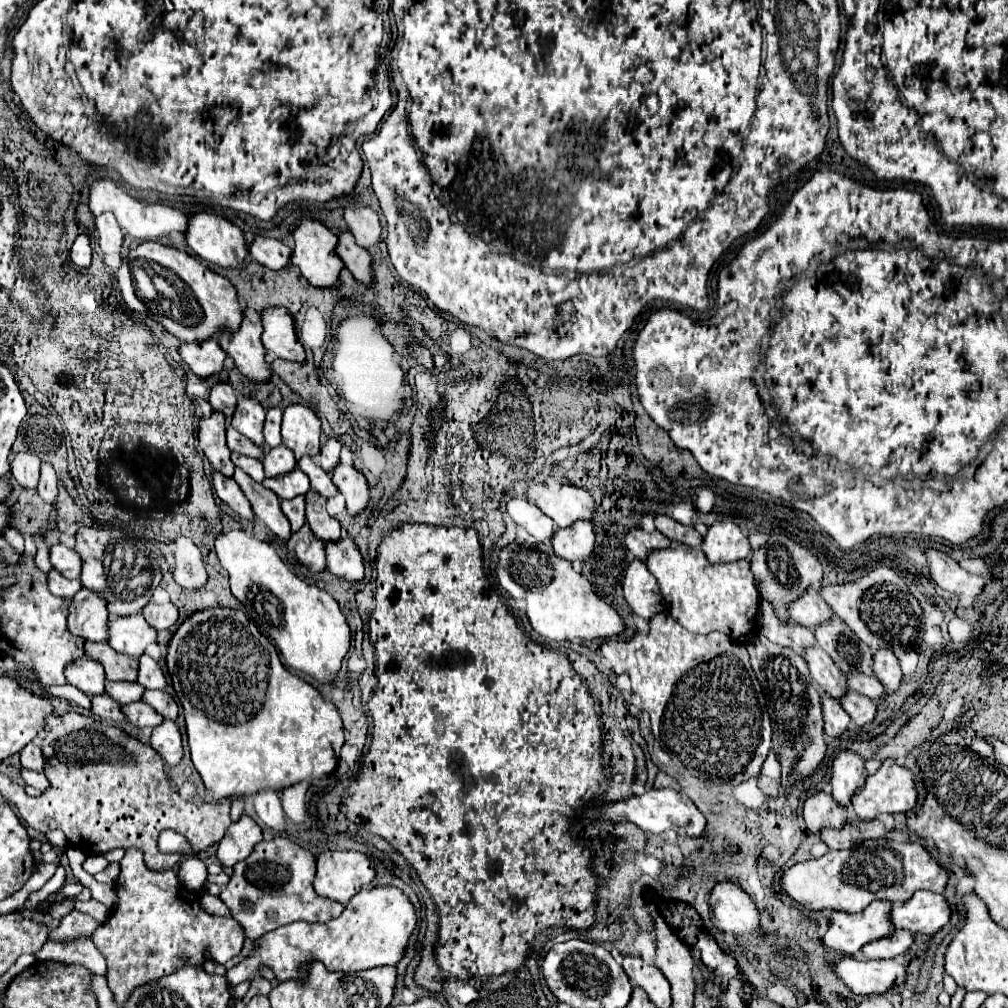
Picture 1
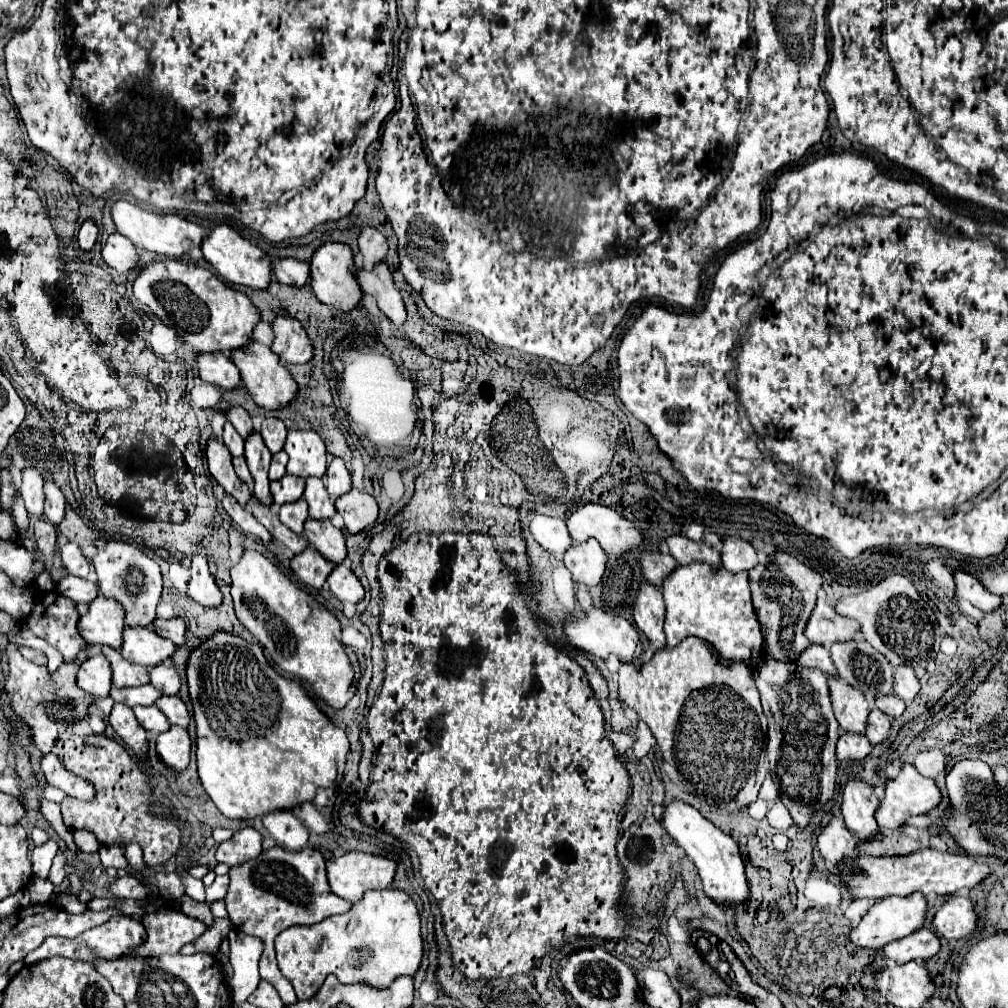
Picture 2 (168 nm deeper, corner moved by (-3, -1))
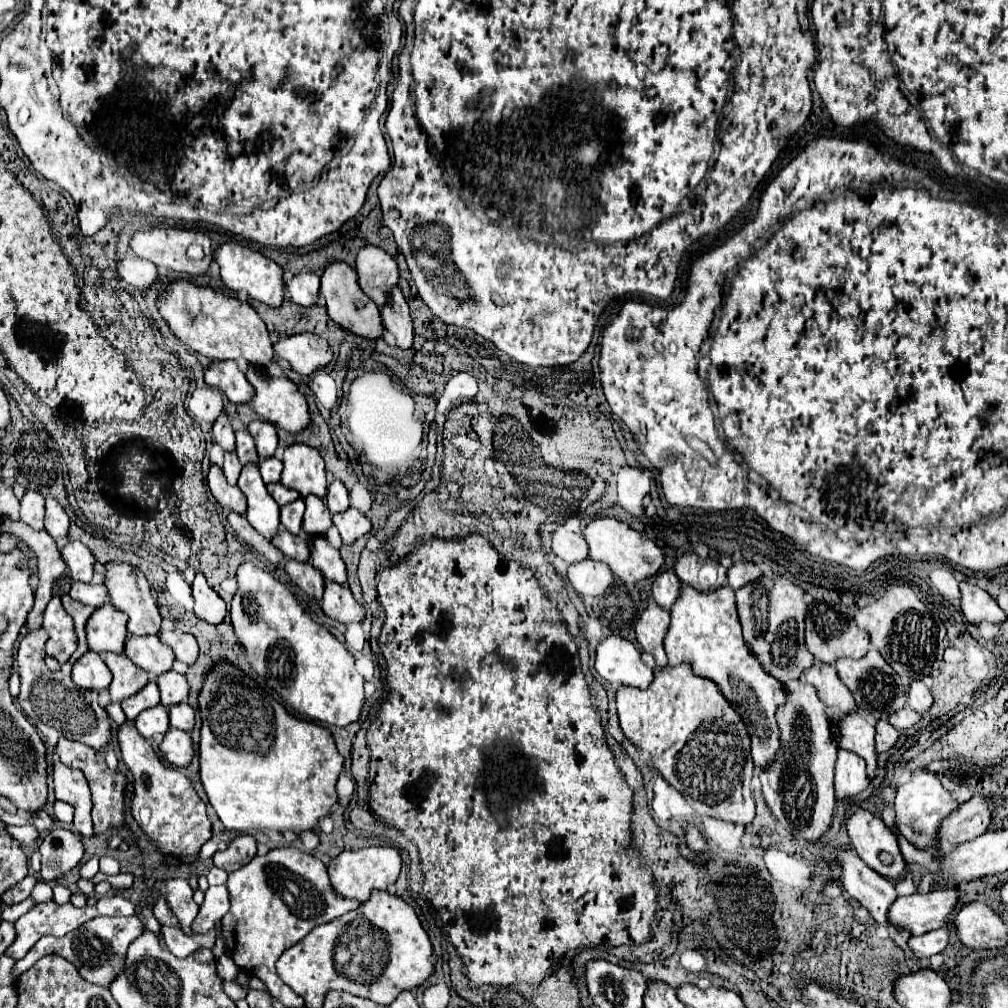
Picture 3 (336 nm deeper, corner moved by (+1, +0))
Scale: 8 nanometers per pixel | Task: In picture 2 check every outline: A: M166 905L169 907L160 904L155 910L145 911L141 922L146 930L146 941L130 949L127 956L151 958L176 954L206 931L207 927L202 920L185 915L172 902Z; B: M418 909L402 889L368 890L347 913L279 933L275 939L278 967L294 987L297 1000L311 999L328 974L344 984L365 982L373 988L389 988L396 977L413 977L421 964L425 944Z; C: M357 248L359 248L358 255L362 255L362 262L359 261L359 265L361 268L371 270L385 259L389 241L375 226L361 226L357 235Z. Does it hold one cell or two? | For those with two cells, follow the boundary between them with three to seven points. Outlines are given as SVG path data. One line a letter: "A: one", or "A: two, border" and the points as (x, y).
A: one
B: one
C: one

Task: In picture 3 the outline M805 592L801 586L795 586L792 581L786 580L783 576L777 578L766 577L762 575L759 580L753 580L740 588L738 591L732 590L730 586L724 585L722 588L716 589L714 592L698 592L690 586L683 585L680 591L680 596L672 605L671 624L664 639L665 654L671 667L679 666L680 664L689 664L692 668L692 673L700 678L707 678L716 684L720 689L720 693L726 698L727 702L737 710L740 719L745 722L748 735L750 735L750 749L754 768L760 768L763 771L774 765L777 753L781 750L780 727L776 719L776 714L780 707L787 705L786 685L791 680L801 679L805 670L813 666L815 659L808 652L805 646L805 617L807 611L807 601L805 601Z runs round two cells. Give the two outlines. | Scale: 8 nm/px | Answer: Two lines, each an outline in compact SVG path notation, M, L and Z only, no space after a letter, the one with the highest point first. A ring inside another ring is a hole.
M762 575L735 591L738 617L744 643L762 668L782 685L801 679L805 670L813 666L815 659L805 646L805 617L807 601L801 586L783 576L777 578Z
M683 585L680 596L672 605L671 624L664 639L665 654L671 667L689 664L692 673L700 678L707 678L716 684L727 702L737 710L740 719L745 722L750 735L750 749L754 768L763 771L774 765L777 753L781 750L780 727L776 714L780 707L787 705L786 686L766 673L764 668L744 643L741 624L736 606L735 591L728 585L714 592L698 592L690 586Z

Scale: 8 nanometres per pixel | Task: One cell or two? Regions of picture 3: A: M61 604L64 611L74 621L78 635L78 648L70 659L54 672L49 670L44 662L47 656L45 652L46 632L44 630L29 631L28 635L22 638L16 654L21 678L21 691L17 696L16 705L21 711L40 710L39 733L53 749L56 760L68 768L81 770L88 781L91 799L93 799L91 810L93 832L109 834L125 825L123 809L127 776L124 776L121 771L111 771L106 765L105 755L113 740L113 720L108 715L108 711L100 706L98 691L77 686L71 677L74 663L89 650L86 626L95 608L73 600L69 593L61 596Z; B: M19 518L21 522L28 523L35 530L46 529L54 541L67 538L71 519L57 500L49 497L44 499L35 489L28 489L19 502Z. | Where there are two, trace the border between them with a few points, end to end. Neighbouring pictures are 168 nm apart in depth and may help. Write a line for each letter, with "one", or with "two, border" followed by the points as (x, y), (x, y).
A: two, border (53, 749), (54, 745), (63, 736), (67, 739), (79, 740), (104, 755)
B: two, border (45, 499), (43, 520), (45, 528)

